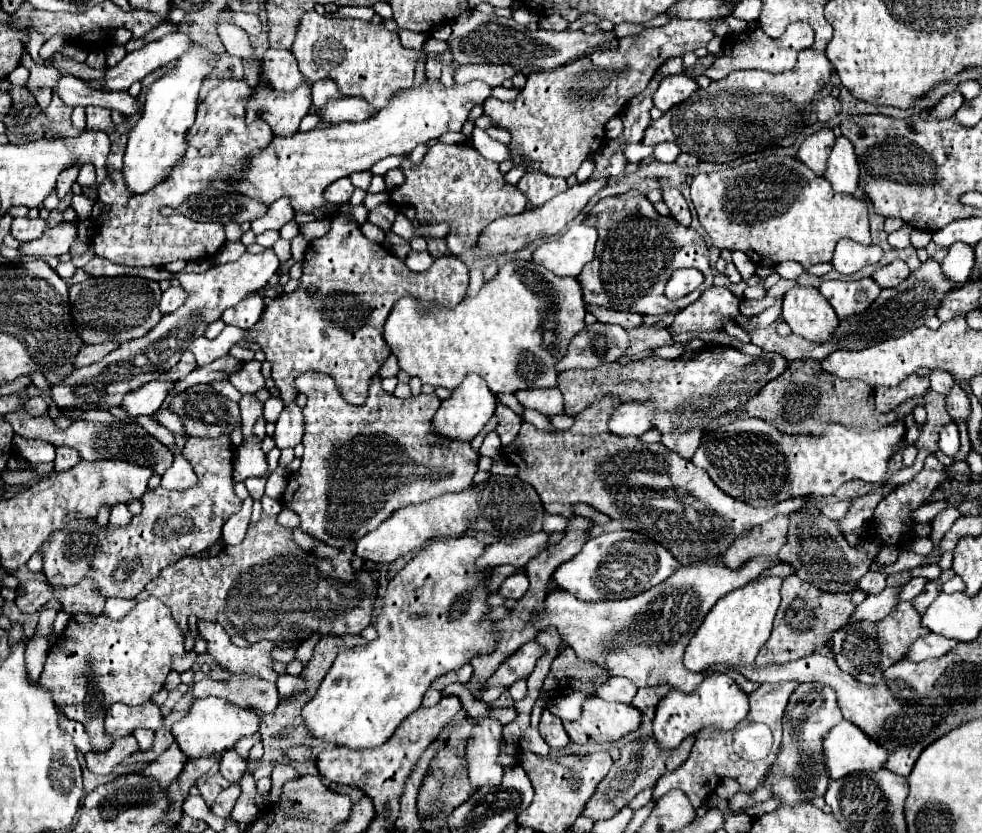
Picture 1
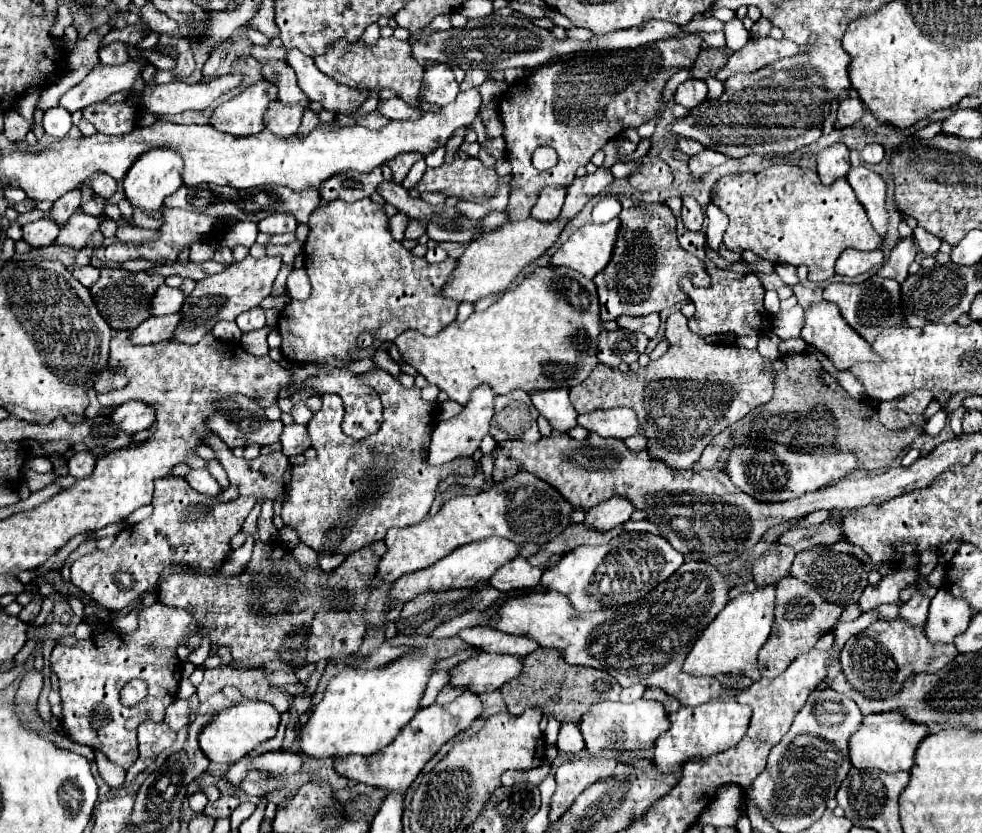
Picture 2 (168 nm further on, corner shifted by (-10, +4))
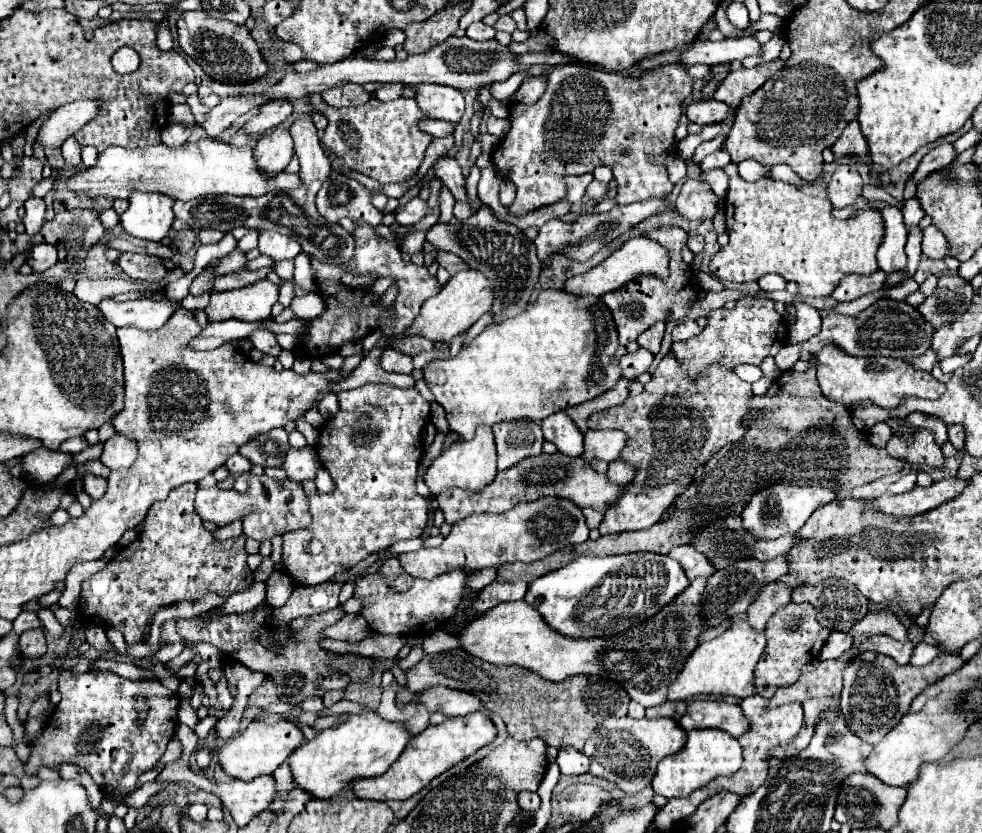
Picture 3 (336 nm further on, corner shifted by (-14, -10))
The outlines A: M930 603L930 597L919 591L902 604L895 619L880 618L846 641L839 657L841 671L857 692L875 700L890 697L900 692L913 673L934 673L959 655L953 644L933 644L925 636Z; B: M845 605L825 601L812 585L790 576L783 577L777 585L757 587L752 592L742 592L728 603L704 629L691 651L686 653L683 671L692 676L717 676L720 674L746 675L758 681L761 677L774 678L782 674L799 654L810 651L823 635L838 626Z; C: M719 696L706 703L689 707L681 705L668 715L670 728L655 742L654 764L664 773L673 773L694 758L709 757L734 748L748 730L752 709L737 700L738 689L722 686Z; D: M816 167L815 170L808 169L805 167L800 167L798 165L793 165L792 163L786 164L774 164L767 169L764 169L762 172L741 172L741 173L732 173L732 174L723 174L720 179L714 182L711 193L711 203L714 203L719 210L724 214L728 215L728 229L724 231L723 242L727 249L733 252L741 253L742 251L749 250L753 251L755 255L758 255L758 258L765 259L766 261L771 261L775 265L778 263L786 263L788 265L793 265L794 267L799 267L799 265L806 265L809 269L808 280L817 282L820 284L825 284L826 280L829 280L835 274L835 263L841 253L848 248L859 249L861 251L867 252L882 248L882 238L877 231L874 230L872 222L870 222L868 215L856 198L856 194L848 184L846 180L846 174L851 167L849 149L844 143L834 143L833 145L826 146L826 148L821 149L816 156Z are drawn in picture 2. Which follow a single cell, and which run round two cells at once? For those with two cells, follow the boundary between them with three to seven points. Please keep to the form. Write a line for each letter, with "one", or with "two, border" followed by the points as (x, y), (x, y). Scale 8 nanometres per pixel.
A: two, border (898, 616), (901, 616), (911, 624), (924, 626)
B: two, border (776, 585), (774, 616), (770, 634), (757, 652), (757, 667), (761, 676)
C: one
D: two, border (816, 169), (818, 177), (825, 184), (831, 183), (840, 177), (844, 178)

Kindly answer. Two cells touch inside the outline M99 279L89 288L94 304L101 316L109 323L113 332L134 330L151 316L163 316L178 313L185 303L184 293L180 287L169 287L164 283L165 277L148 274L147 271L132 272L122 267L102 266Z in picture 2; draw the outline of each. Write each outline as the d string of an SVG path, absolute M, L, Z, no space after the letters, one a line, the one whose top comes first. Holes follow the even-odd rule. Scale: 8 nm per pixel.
M102 266L99 279L89 288L94 304L113 332L134 330L151 317L152 298L165 277L148 274L147 271L132 272L122 267Z
M160 285L153 294L151 316L163 316L178 313L185 303L184 293L180 287Z

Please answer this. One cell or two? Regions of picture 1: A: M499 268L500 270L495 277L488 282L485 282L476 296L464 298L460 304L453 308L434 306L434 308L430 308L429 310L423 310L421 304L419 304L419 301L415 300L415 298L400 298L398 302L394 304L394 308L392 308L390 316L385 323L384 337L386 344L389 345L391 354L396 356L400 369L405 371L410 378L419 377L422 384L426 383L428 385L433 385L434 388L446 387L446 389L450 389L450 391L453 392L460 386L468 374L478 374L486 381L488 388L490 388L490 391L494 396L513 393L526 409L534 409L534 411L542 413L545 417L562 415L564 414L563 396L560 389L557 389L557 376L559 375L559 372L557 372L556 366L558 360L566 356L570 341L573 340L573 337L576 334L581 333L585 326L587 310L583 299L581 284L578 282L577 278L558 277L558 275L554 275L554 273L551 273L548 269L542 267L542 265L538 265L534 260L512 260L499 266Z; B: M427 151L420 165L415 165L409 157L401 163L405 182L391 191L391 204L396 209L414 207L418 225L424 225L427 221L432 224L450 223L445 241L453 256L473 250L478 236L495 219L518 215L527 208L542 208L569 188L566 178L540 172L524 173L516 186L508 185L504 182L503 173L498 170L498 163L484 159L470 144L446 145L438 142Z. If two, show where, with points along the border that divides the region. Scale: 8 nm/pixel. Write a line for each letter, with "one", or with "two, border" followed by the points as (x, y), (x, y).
A: two, border (556, 387), (524, 388), (513, 393)
B: two, border (516, 186), (525, 197), (527, 207)

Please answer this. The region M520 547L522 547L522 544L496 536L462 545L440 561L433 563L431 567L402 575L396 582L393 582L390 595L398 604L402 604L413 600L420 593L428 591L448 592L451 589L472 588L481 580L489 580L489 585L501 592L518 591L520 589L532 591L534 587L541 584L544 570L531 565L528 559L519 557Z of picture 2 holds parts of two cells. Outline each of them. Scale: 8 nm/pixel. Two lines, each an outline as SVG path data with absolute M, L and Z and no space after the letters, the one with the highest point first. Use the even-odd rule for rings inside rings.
M496 536L462 545L454 549L449 555L446 555L446 557L440 559L440 561L433 563L431 567L402 575L396 582L393 582L390 595L398 604L402 604L411 601L411 599L413 600L420 593L428 591L448 592L451 589L472 588L481 580L490 580L492 574L500 569L501 565L505 565L515 559L518 553L520 553L520 547L522 547L522 544Z
M517 556L505 565L501 565L500 569L492 574L489 585L501 592L520 589L532 591L541 584L543 572L543 568L535 567L528 559Z

